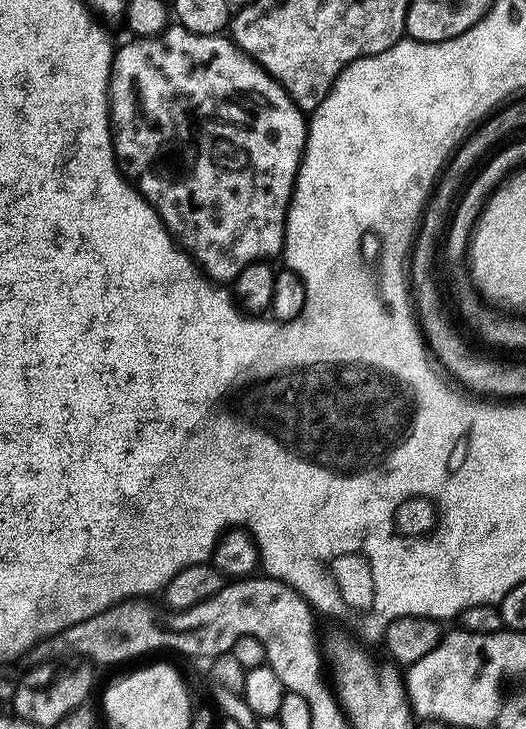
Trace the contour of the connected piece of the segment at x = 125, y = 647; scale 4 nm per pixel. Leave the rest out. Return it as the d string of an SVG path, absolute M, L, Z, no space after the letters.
M133 598L115 604L102 614L94 618L86 618L58 634L48 637L35 644L26 653L27 663L32 666L47 664L49 662L64 662L67 656L77 656L77 661L96 664L120 664L123 660L132 660L143 652L152 652L155 648L184 648L188 644L188 636L184 632L175 632L174 629L159 628L152 621L152 612L147 603Z

